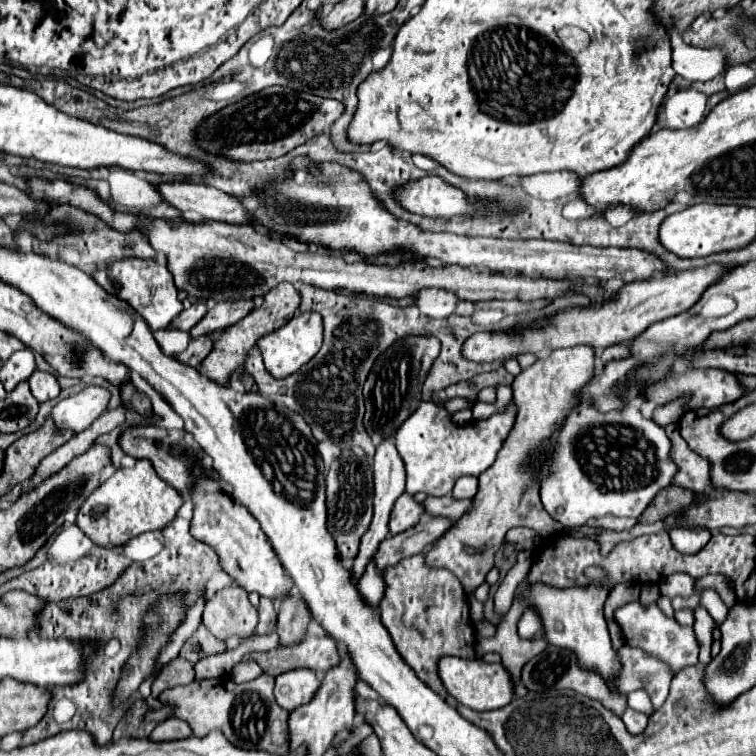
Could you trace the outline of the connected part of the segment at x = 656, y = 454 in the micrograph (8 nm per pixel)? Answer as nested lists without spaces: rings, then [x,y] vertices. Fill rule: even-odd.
[[[580,403],[558,433],[552,475],[542,481],[540,497],[544,509],[566,529],[606,513],[636,519],[652,497],[670,485],[670,477],[674,477],[670,439],[660,425],[642,417],[632,405],[622,411],[598,413],[588,403]]]

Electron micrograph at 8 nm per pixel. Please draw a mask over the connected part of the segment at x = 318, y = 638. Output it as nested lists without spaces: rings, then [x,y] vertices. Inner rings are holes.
[[[312,623],[312,627],[312,639],[304,637],[298,645],[266,651],[262,655],[256,655],[254,661],[266,675],[272,677],[296,667],[314,667],[316,673],[324,673],[340,661],[340,653],[334,645],[334,639],[326,637],[326,631],[318,623]]]

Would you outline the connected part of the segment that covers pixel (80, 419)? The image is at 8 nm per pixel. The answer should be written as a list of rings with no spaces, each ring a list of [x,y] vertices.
[[[88,385],[80,393],[58,401],[50,411],[50,419],[54,421],[56,429],[70,429],[80,433],[106,411],[108,397],[110,393],[106,389]]]

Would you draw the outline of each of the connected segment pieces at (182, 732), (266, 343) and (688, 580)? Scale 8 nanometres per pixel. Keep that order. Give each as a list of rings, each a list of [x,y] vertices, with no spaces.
[[[166,719],[166,721],[162,721],[162,723],[158,723],[154,727],[154,731],[150,733],[148,739],[162,743],[162,741],[186,739],[190,735],[192,735],[192,731],[190,731],[190,727],[184,721],[180,721],[180,719]]]
[[[296,311],[294,317],[282,325],[280,329],[264,335],[256,343],[262,351],[264,365],[276,379],[284,379],[292,373],[296,373],[304,363],[308,363],[322,347],[322,317],[320,313],[302,313]]]
[[[674,573],[670,577],[666,577],[662,583],[660,583],[660,593],[674,599],[674,597],[692,597],[696,593],[696,585],[694,585],[694,579],[690,575],[684,575],[684,573]]]

